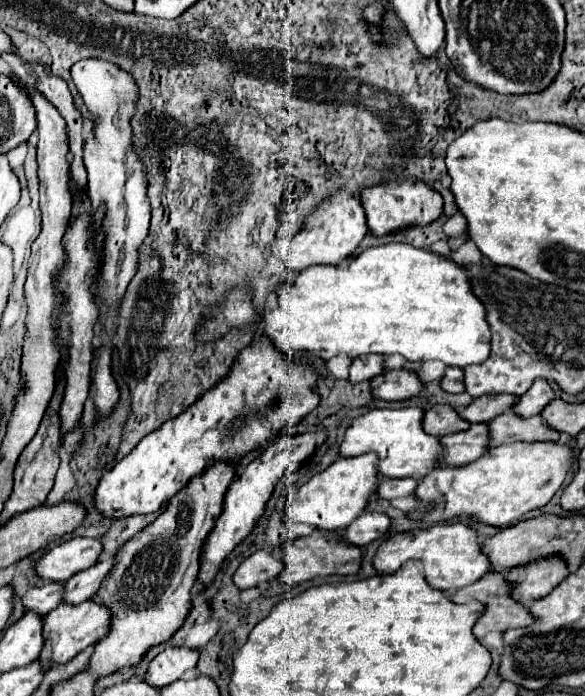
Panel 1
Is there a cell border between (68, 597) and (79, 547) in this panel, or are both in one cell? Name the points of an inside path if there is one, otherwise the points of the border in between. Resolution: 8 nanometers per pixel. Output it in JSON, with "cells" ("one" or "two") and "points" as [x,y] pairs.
{"cells":"two","points":[[64,584],[73,575],[92,567],[98,561]]}

